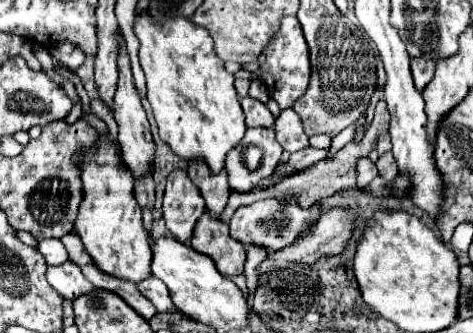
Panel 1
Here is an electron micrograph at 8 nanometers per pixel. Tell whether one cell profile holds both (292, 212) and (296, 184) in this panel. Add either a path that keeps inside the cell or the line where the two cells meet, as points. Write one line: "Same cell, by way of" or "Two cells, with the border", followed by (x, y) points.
Two cells, with the border (228, 222), (239, 207), (251, 205), (251, 203), (263, 199), (282, 199), (288, 196), (296, 196), (304, 208), (317, 201), (321, 201)

